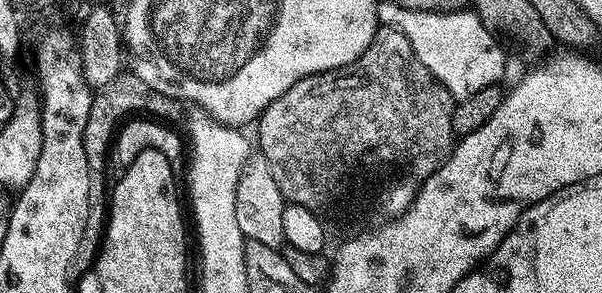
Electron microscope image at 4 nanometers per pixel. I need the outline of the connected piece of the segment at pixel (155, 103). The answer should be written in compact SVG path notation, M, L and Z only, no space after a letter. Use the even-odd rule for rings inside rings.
M120 71L109 83L105 83L91 98L89 107L89 119L83 128L83 142L85 143L85 159L89 163L92 174L99 175L109 165L109 150L113 145L113 138L121 124L128 115L147 115L152 109L152 114L175 123L185 113L184 106L178 100L169 95L161 95L161 91L153 91L149 83L145 83L135 73ZM127 113L127 114L126 114ZM160 113L160 114L159 114ZM168 117L168 118L167 118Z

